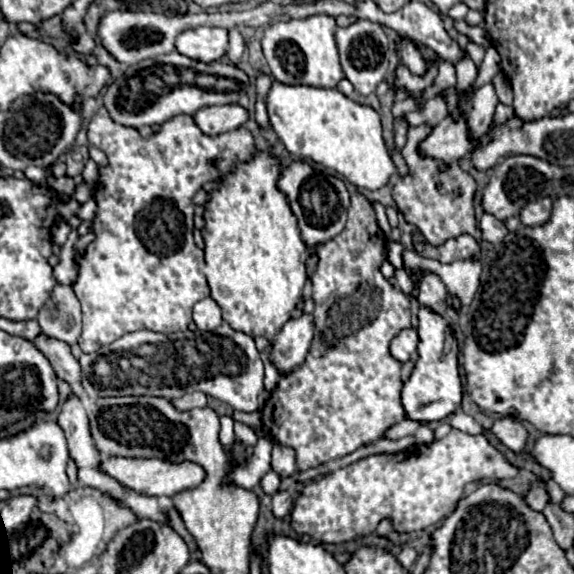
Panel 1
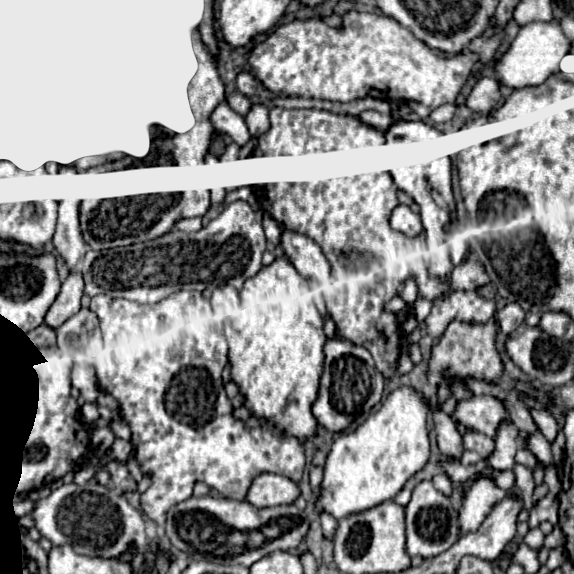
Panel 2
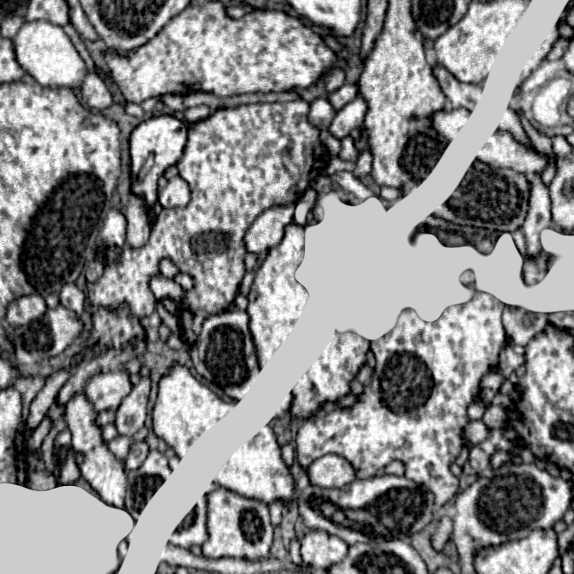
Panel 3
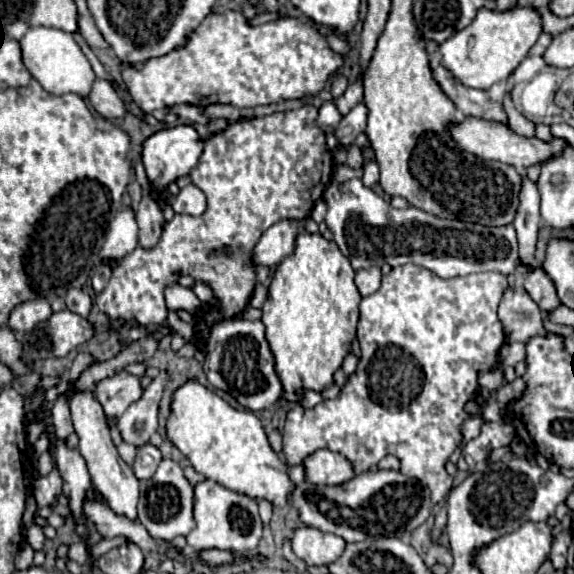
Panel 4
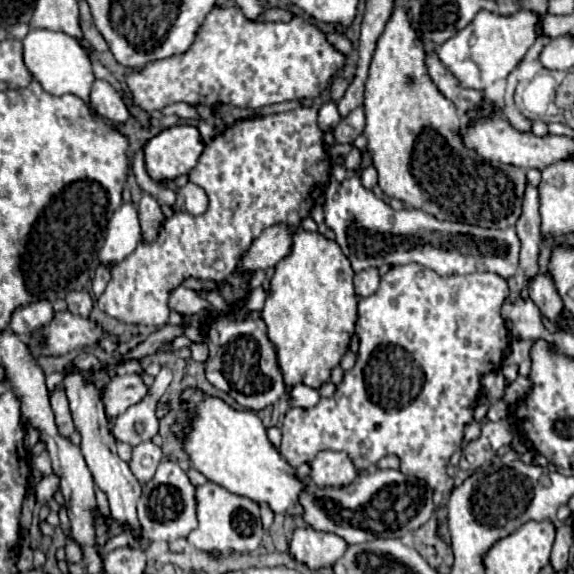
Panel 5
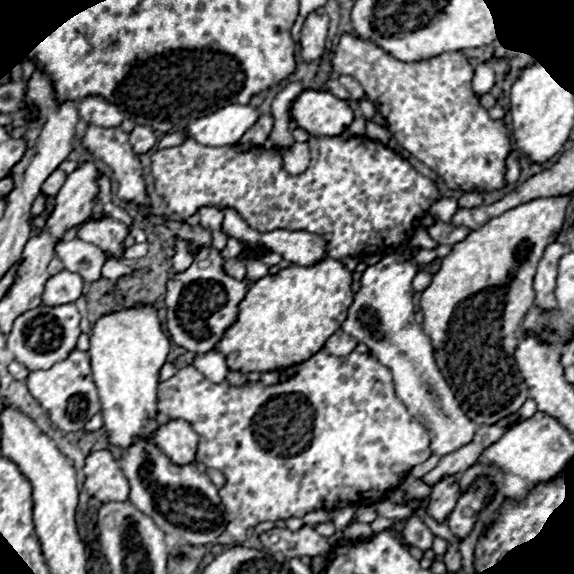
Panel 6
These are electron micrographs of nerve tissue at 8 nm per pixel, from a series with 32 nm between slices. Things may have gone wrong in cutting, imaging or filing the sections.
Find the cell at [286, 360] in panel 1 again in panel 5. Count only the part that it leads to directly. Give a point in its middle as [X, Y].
[276, 243]

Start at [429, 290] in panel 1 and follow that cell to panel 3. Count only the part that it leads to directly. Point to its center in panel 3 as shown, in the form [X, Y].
[138, 231]

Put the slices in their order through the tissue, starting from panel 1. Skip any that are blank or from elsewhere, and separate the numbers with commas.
1, 2, 3, 4, 5, 6

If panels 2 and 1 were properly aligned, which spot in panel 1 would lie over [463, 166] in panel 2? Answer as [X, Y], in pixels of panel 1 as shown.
[473, 384]

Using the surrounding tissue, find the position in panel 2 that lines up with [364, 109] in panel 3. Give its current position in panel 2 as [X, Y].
[217, 117]

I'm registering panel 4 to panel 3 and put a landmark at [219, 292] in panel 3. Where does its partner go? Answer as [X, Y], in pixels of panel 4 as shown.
[233, 301]

